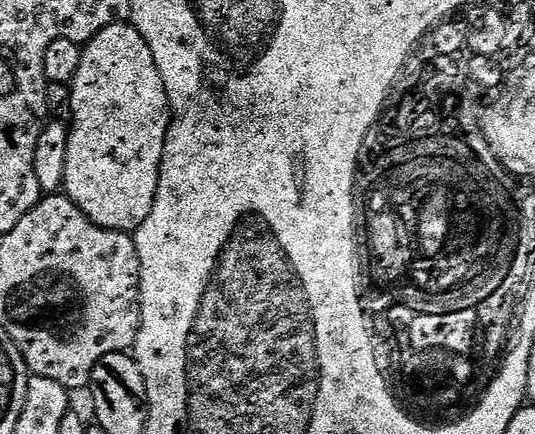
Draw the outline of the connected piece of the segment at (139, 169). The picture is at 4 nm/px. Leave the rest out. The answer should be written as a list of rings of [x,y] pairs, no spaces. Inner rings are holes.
[[[129,21],[114,22],[108,28],[101,30],[93,40],[85,43],[82,51],[82,63],[70,86],[70,114],[72,117],[68,122],[70,128],[68,168],[66,169],[66,185],[64,187],[66,197],[71,198],[97,226],[127,232],[138,230],[140,224],[144,224],[144,220],[148,220],[148,212],[152,212],[152,204],[156,200],[156,188],[160,180],[160,164],[164,156],[164,144],[168,136],[172,111],[168,100],[168,92],[164,88],[164,80],[156,68],[156,60],[152,60],[152,48],[148,48],[144,36],[140,36],[140,32]]]

